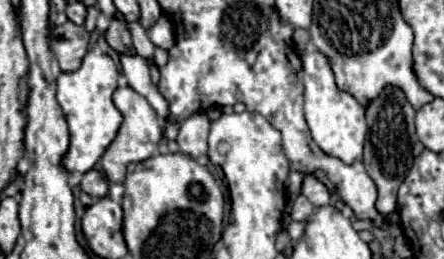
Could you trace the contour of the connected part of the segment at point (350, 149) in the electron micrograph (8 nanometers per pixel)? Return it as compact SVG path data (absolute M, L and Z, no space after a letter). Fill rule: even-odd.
M313 45L307 47L301 61L303 61L303 85L305 85L305 119L309 123L315 143L327 155L339 157L345 163L353 163L355 159L361 157L363 143L367 139L365 107L353 95L337 87L329 59Z

